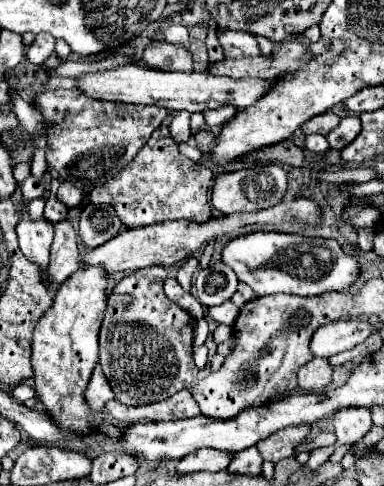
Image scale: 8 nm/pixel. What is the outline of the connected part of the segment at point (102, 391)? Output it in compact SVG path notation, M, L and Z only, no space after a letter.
M96 365L94 373L92 373L92 379L90 379L88 391L86 391L86 399L88 399L88 405L90 405L94 411L96 411L96 409L98 409L98 411L104 409L104 405L106 405L110 399L114 399L114 393L112 393L112 389L110 389L110 383L108 383L108 379L104 377L100 365Z

